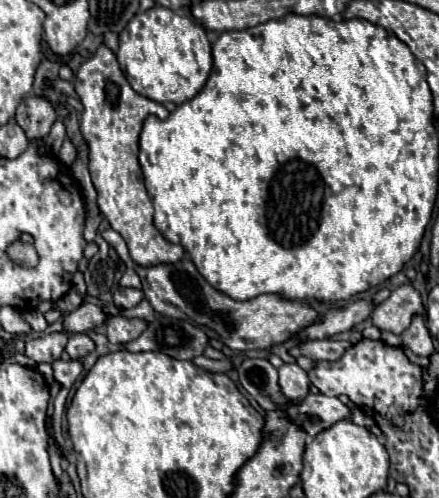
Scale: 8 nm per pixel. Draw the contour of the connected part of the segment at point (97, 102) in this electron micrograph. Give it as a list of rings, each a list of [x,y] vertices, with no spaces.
[[[100,45],[94,57],[90,57],[78,69],[74,87],[84,105],[80,117],[80,133],[90,149],[90,175],[98,191],[98,205],[102,215],[108,219],[110,227],[122,235],[136,265],[152,267],[180,261],[185,254],[183,247],[166,241],[154,227],[154,207],[146,193],[142,169],[138,163],[138,135],[142,123],[148,115],[166,119],[166,107],[136,93],[128,85],[116,55],[104,45]]]

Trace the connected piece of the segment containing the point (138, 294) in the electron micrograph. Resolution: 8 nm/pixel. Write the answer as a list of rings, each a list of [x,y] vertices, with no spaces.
[[[118,287],[114,291],[114,303],[118,307],[136,307],[144,299],[142,289],[128,289],[128,287]]]

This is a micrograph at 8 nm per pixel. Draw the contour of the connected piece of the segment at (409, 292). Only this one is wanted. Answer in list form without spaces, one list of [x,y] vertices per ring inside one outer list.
[[[402,285],[392,291],[392,295],[380,303],[372,313],[372,323],[380,331],[390,331],[394,335],[402,335],[408,329],[412,315],[422,313],[420,293],[412,285]]]

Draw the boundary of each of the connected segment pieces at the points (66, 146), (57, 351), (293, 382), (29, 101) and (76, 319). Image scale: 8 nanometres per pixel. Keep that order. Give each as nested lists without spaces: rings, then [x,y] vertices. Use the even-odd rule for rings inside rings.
[[[69,139],[65,140],[58,154],[60,162],[63,165],[66,165],[66,167],[70,167],[70,165],[75,161],[76,155],[77,149],[73,143]]]
[[[50,333],[36,339],[26,339],[26,355],[36,363],[52,363],[60,359],[68,343],[66,333]]]
[[[284,363],[280,367],[278,385],[280,385],[280,391],[284,393],[284,397],[288,399],[288,403],[300,403],[308,395],[310,381],[302,367],[298,367],[296,363],[290,363],[290,365]]]
[[[26,95],[16,111],[16,123],[24,129],[28,139],[36,139],[36,141],[48,135],[56,119],[58,115],[54,105],[46,97],[38,97],[38,95]]]
[[[82,303],[76,311],[64,315],[62,327],[68,333],[86,333],[94,327],[100,327],[106,321],[106,313],[94,303]]]

